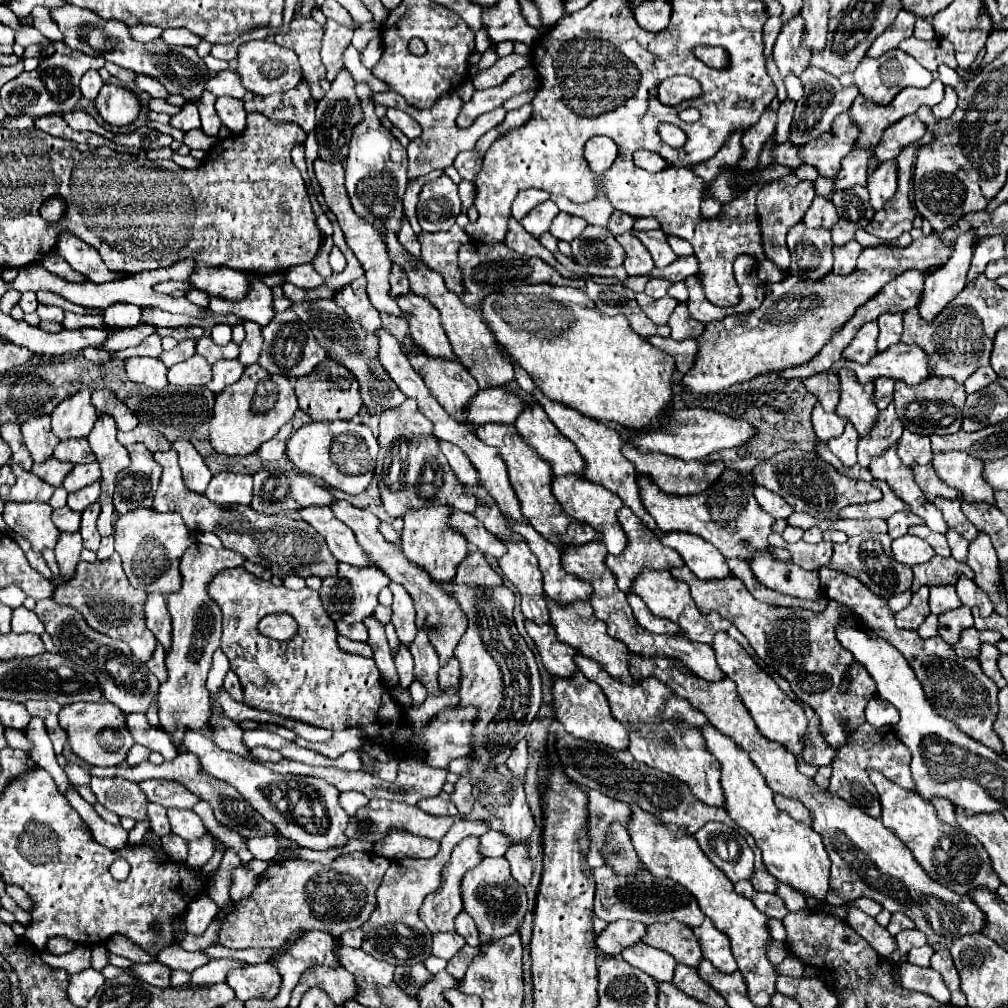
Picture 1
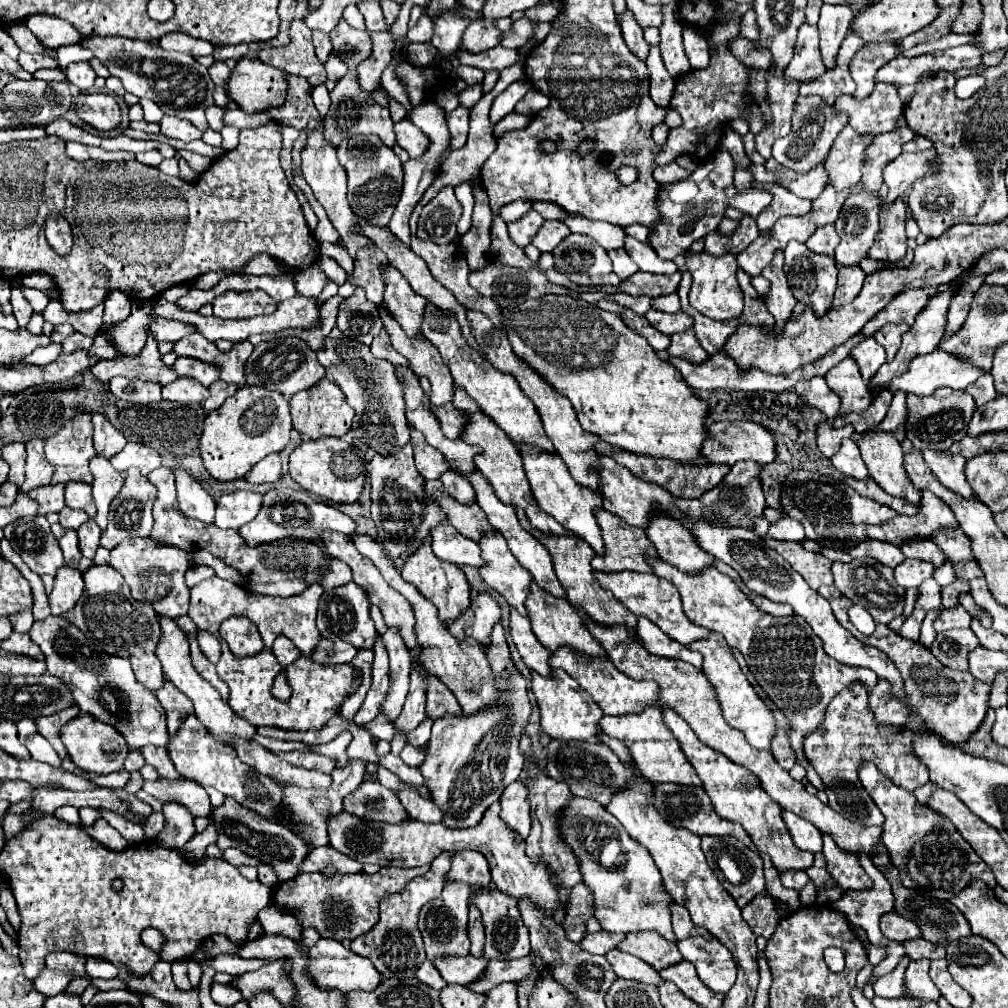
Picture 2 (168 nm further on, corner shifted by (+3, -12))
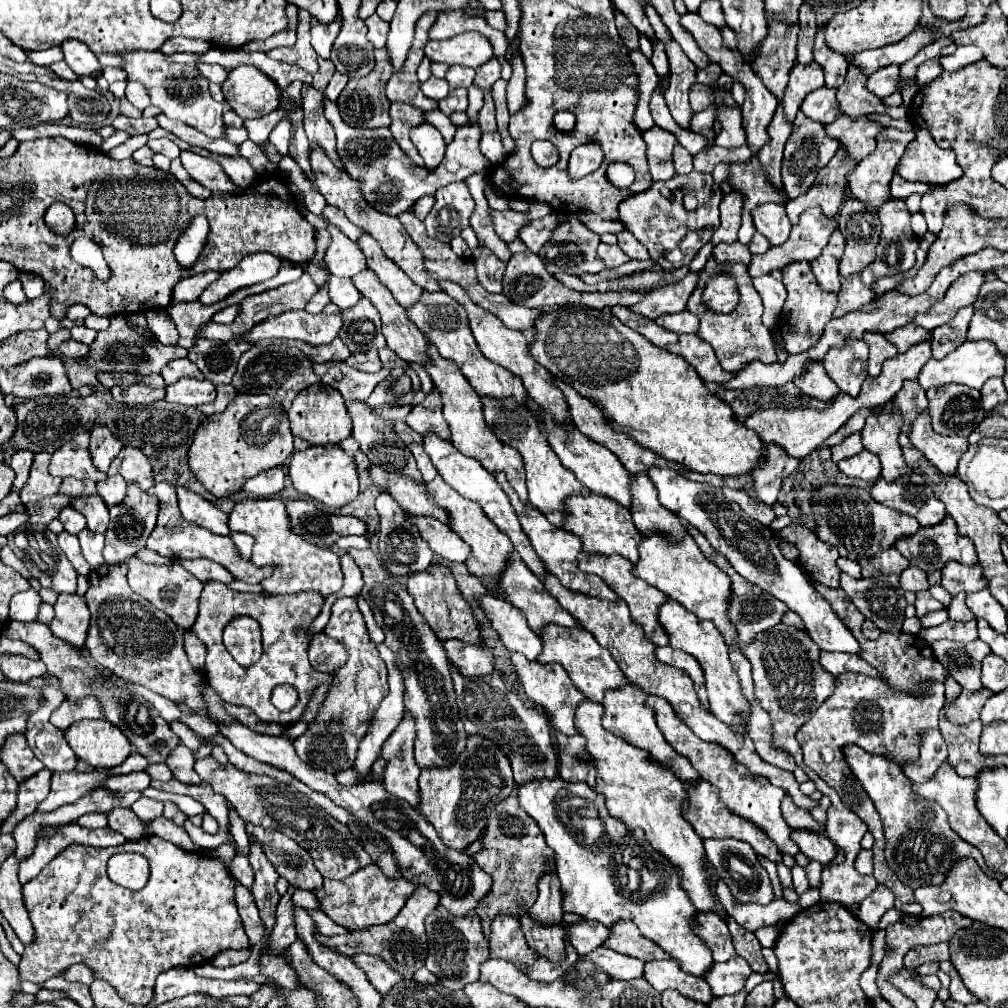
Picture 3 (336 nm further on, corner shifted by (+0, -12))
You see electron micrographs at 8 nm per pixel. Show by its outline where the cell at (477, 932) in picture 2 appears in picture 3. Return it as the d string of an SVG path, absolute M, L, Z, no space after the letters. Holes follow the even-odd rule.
M509 796L501 800L491 816L487 818L485 834L481 836L483 850L479 850L473 860L493 878L493 888L487 900L481 902L477 908L477 916L481 918L483 932L491 934L491 920L503 912L511 916L519 916L523 908L531 908L531 904L537 900L537 884L541 876L555 872L555 860L551 848L547 848L547 842L543 840L543 832L539 830L537 822L523 812L523 808L517 802L517 796Z

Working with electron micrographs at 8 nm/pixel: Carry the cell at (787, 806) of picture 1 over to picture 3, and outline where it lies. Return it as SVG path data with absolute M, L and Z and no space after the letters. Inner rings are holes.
M793 830L791 840L801 848L801 852L807 858L821 862L823 866L833 862L835 856L837 856L835 844L825 836L817 836L817 834L811 834L807 830Z

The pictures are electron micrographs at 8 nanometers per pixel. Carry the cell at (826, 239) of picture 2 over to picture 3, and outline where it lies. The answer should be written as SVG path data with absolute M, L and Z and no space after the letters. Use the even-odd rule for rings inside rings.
M839 230L831 234L829 244L823 248L821 256L811 262L811 270L817 278L817 284L827 290L827 292L839 292L841 282L839 282L839 260L845 250L845 238L841 236Z

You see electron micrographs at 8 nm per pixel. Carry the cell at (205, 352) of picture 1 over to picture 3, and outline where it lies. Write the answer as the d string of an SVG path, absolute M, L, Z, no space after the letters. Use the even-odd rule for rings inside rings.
M179 358L179 360L169 362L169 364L163 368L161 376L163 376L163 380L165 380L167 384L173 384L173 382L177 382L177 380L183 378L183 376L187 376L187 378L197 378L197 380L203 380L203 378L205 378L205 376L199 372L199 368L197 368L195 364L191 364L187 358Z

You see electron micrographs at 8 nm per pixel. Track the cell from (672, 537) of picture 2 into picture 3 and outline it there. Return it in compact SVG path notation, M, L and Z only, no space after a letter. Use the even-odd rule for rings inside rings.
M647 474L631 476L631 516L633 524L643 534L659 530L671 534L673 538L681 538L685 530L677 516L659 504L655 486Z

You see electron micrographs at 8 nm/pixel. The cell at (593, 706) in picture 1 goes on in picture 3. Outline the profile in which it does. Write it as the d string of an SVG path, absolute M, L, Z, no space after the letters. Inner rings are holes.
M511 652L509 660L511 660L511 664L513 664L513 668L515 668L515 672L517 672L519 680L521 680L521 686L523 686L525 694L533 702L537 702L537 704L541 704L545 708L545 712L547 712L547 716L551 720L551 726L555 730L567 734L567 736L577 734L577 730L573 726L573 716L575 716L577 706L581 704L581 700L585 696L573 686L567 672L559 664L541 664L541 662L535 662L535 660L527 660L525 656L519 656L517 652Z

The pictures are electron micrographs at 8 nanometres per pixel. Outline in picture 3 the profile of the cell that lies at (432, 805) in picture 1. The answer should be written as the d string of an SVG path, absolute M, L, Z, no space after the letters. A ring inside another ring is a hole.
M405 712L403 722L385 740L379 756L385 760L383 788L401 800L407 800L411 806L417 806L419 804L417 778L421 770L413 758L413 740L415 720L411 718L409 712Z

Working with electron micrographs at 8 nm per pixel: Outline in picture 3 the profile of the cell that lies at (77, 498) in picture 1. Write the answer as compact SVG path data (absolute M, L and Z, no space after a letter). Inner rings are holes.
M67 506L67 508L61 510L59 520L65 526L65 532L69 532L69 534L79 534L85 528L83 516L79 512L75 512L75 508L71 508L71 506Z

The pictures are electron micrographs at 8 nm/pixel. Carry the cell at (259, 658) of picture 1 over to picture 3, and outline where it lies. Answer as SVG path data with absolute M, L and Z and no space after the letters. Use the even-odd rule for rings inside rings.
M207 582L201 598L199 598L199 616L193 624L193 632L205 642L207 646L207 662L205 674L211 688L229 704L247 706L251 708L261 720L265 722L279 722L279 724L293 724L301 718L313 688L319 682L331 682L329 674L319 674L311 668L307 660L307 628L321 612L323 596L317 592L301 592L301 594L285 594L285 596L271 596L271 594L243 594L233 592L225 584ZM235 616L251 616L261 622L263 628L263 656L251 664L249 668L239 666L233 656L223 646L223 630ZM317 676L317 678L313 678ZM279 684L289 684L299 692L299 702L289 712L279 712L271 704L271 692Z

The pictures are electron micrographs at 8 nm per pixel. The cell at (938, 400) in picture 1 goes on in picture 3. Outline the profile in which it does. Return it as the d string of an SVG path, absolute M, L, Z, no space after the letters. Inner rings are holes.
M945 384L927 390L933 430L943 436L969 436L985 418L979 390Z

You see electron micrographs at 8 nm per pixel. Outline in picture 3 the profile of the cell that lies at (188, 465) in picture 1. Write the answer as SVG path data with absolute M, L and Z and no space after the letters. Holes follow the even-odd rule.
M177 488L177 496L179 496L179 510L183 514L185 520L203 526L215 534L221 536L229 536L229 528L227 528L227 514L221 512L219 508L215 508L209 500L205 500L203 496L187 490L187 488Z

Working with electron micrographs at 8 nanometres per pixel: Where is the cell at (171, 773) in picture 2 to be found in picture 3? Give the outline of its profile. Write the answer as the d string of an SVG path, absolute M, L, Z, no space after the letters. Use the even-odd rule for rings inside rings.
M179 744L179 746L169 754L169 758L167 758L167 766L171 768L173 776L175 776L179 782L185 782L185 784L199 784L199 782L203 782L203 780L199 778L199 774L195 772L193 764L195 764L193 752L191 752L187 746L183 746L183 744Z

